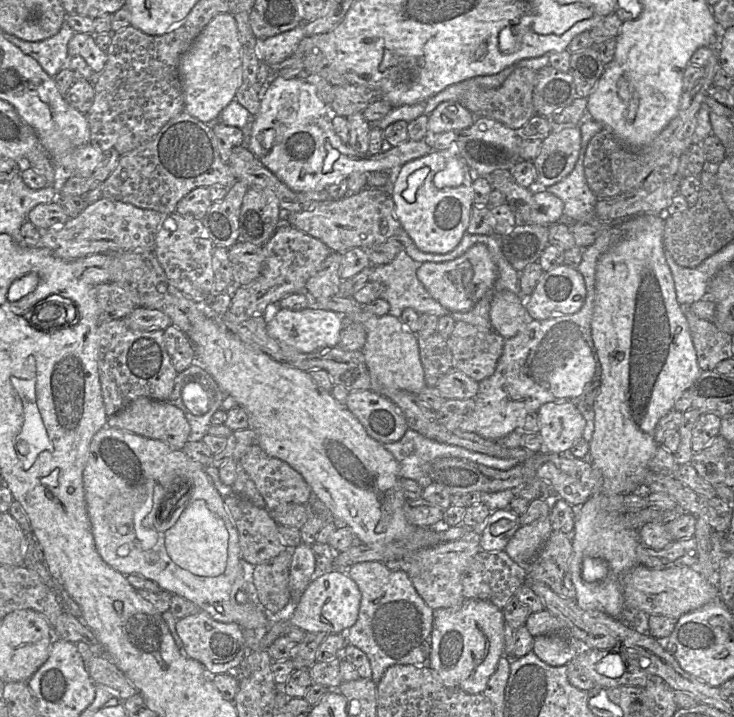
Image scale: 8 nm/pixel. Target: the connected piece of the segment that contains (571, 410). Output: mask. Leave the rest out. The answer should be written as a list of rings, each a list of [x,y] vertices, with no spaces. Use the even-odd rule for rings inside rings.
[[[575,400],[545,403],[539,408],[538,415],[539,434],[542,437],[544,446],[541,452],[569,454],[571,448],[580,439],[583,439],[582,437],[587,426],[587,421],[579,411]]]

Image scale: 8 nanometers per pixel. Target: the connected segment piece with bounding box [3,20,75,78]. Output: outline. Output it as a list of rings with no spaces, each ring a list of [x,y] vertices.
[[[65,20],[57,34],[41,41],[25,41],[8,33],[3,34],[7,40],[19,47],[26,55],[37,60],[48,75],[55,78],[61,69],[67,68],[68,43],[74,33],[75,31]]]

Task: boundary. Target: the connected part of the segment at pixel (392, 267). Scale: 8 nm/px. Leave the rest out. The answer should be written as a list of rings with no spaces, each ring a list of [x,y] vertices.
[[[403,248],[389,264],[374,266],[369,281],[384,286],[379,298],[389,303],[390,315],[400,319],[406,308],[412,308],[419,314],[430,313],[437,317],[453,312],[437,302],[419,281],[416,272],[420,264]]]

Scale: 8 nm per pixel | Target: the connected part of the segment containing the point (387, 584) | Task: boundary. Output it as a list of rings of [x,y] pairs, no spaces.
[[[379,561],[360,562],[345,571],[356,582],[361,592],[358,619],[347,631],[345,638],[347,644],[358,647],[369,658],[372,680],[377,684],[392,665],[427,665],[422,643],[431,640],[434,610],[419,595],[408,574],[403,570],[391,570]]]

